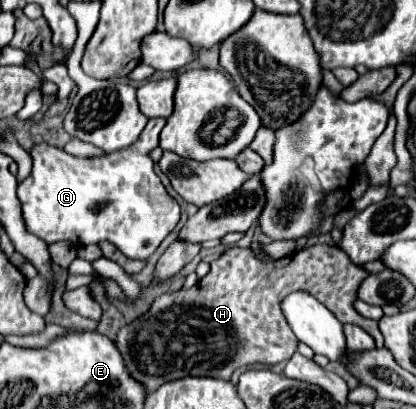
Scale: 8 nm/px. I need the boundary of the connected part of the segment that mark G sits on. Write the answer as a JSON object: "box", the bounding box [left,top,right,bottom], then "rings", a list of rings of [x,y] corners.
{"box":[18,118,180,260],"rings":[[[150,118],[136,144],[96,158],[76,158],[50,144],[36,144],[30,152],[34,160],[32,174],[18,184],[18,198],[28,230],[48,244],[68,240],[72,244],[86,246],[108,240],[114,246],[118,246],[128,258],[146,260],[180,220],[178,202],[166,192],[166,188],[154,172],[154,162],[150,160],[150,156],[146,156],[152,148],[158,146],[158,134],[164,128],[164,124],[164,118]]]}

